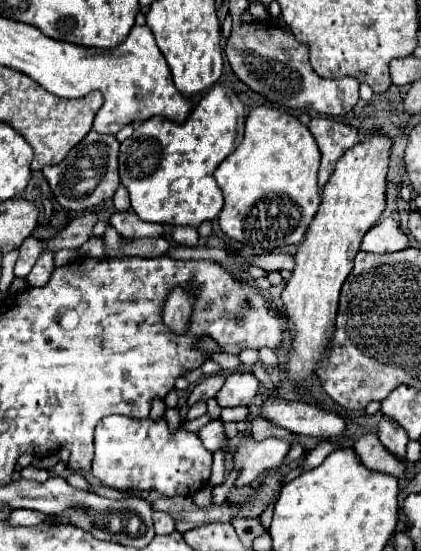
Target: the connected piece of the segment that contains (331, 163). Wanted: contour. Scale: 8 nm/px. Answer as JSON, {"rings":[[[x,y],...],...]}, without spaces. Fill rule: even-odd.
{"rings":[[[313,117],[309,121],[309,131],[313,133],[321,151],[321,167],[319,167],[319,189],[321,189],[329,181],[339,157],[359,143],[359,135],[355,127],[327,117]]]}

